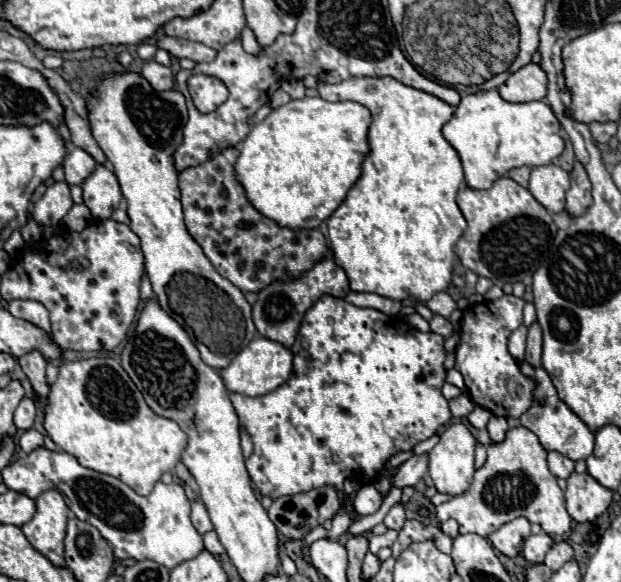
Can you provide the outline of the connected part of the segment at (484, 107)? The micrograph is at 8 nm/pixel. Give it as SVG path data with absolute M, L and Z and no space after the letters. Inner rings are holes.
M498 90L462 96L442 134L460 154L466 184L476 190L488 190L496 178L506 176L512 168L546 166L564 152L560 122L546 102L512 104L502 100Z

